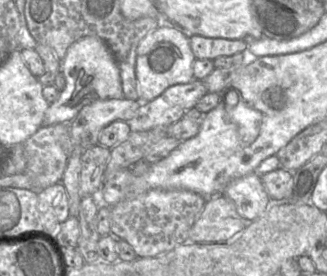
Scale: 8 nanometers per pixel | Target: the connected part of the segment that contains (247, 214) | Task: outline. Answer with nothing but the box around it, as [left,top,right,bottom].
[223,172,270,221]

